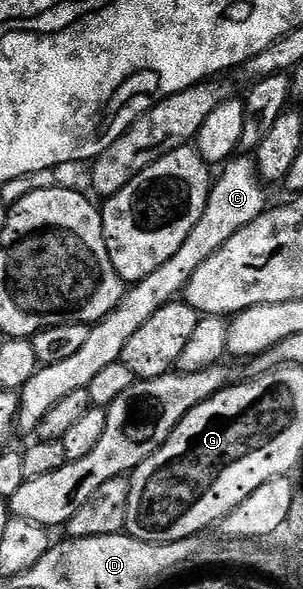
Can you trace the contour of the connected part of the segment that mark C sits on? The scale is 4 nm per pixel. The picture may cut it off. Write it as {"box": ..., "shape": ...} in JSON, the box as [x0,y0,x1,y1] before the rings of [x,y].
{"box":[19,156,269,432],"shape":[[[233,156],[223,163],[219,173],[215,175],[212,191],[206,200],[206,208],[202,216],[198,216],[198,224],[194,224],[190,236],[182,240],[182,248],[178,248],[178,252],[174,252],[174,256],[170,256],[170,260],[166,260],[162,268],[150,272],[146,280],[129,285],[125,289],[124,298],[119,306],[89,329],[86,344],[82,344],[82,348],[75,356],[70,356],[59,364],[40,366],[35,376],[24,385],[23,390],[19,391],[19,429],[21,426],[28,432],[36,431],[42,416],[46,416],[46,412],[50,412],[50,408],[54,408],[54,404],[58,404],[62,396],[87,388],[90,380],[98,376],[98,372],[110,368],[110,364],[119,362],[122,348],[126,348],[130,336],[134,336],[134,332],[146,320],[150,320],[150,316],[154,316],[158,308],[177,301],[183,295],[184,285],[188,283],[190,276],[194,276],[194,272],[198,272],[198,267],[206,260],[210,260],[210,256],[214,256],[214,252],[218,252],[218,248],[222,248],[222,244],[226,244],[226,240],[230,240],[234,232],[242,232],[246,224],[258,220],[258,216],[264,214],[269,202],[264,195],[266,186],[260,180],[255,157]]]}

